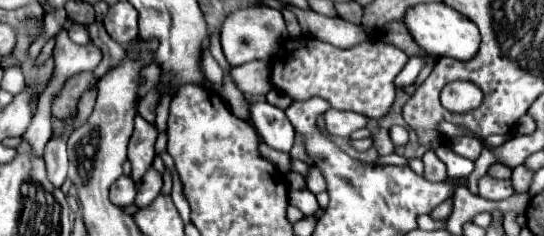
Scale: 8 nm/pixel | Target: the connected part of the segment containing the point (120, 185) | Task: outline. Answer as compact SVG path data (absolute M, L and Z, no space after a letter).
M121 176L111 186L109 196L111 196L111 202L113 204L119 204L119 206L133 204L133 198L135 198L135 182L129 176Z

